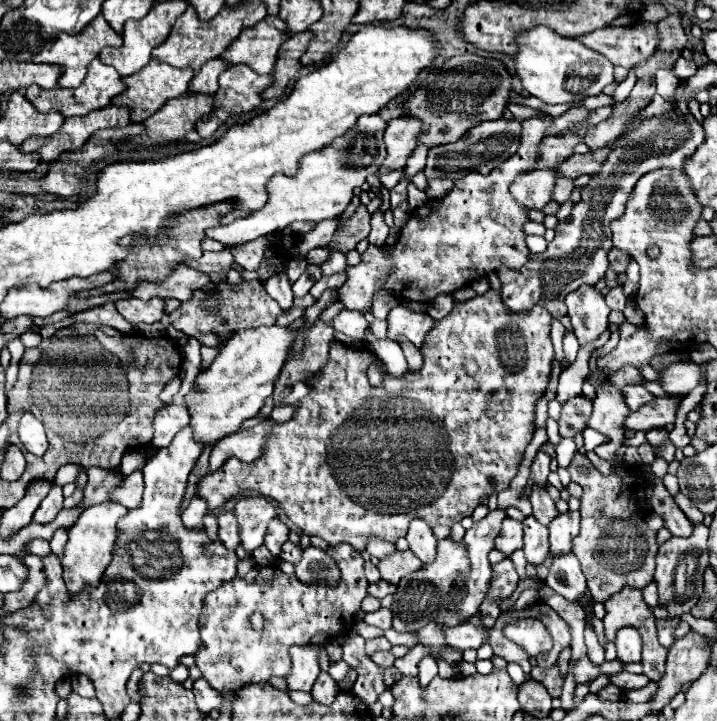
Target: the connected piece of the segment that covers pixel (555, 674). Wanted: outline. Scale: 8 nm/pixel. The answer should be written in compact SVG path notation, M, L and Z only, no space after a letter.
M552 666L552 668L548 668L548 670L532 668L530 678L532 678L532 680L538 680L540 684L544 684L544 688L550 692L552 698L560 698L560 690L562 690L562 682L564 682L564 678L560 676L558 666Z

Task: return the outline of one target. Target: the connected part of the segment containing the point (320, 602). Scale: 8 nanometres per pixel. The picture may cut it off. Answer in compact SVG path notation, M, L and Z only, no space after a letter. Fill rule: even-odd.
M350 544L326 548L326 554L330 554L340 570L334 588L302 584L296 576L284 574L278 566L254 566L248 574L236 574L232 580L204 596L200 634L210 634L210 640L206 640L206 648L194 658L214 690L236 692L240 688L226 686L244 688L248 684L262 684L272 676L284 678L290 672L288 648L308 644L318 632L324 632L326 636L344 636L350 632L354 618L360 612L360 602L368 592L368 580L362 570L364 560ZM256 610L264 616L264 628L260 632L250 626L250 616Z

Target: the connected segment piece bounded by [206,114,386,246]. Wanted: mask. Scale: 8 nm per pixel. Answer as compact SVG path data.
M378 114L360 116L356 126L352 130L348 130L344 136L338 136L336 140L332 140L332 144L328 144L328 148L322 148L320 152L310 152L308 156L302 156L300 158L300 172L296 172L296 176L284 176L284 174L272 176L272 180L268 182L268 202L264 204L264 208L248 214L246 218L238 218L228 226L208 228L206 236L214 238L226 246L238 246L238 244L246 244L250 240L256 240L256 238L272 234L272 232L280 232L286 226L290 226L292 222L306 222L306 220L320 222L326 218L340 216L346 210L346 206L350 204L350 200L354 196L354 188L360 188L370 174L378 172L378 168L386 156L384 144L382 144L384 128L386 128L386 122Z

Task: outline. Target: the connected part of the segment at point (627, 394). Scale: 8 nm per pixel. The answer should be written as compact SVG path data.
M624 386L622 388L622 396L624 396L624 402L628 404L630 410L636 410L640 408L640 404L646 404L650 402L654 396L650 392L646 392L646 388L642 386Z

